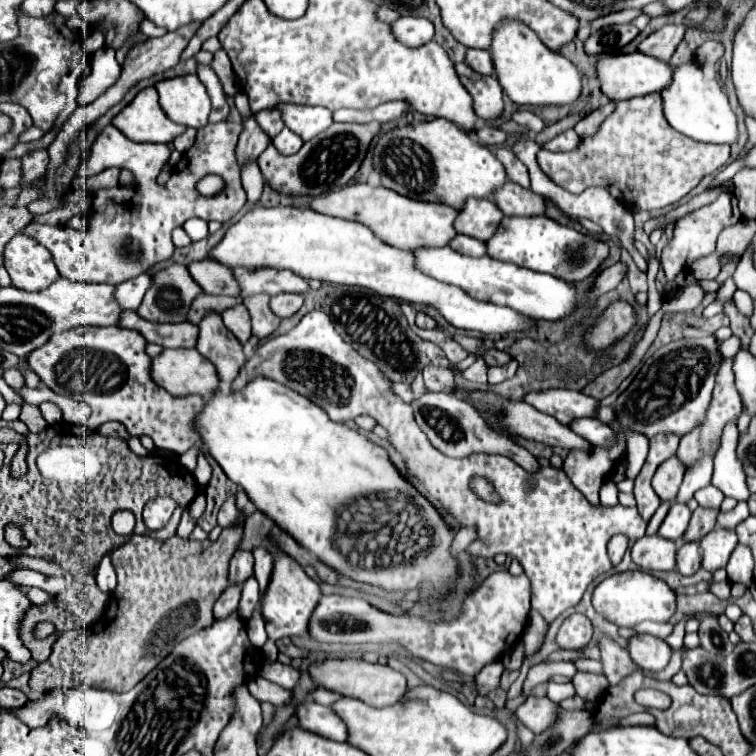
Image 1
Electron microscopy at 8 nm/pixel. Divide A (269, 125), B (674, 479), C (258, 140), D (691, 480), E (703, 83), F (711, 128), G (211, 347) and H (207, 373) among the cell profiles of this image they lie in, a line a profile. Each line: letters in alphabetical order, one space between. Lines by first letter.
A
B
C
D
E F
G
H

